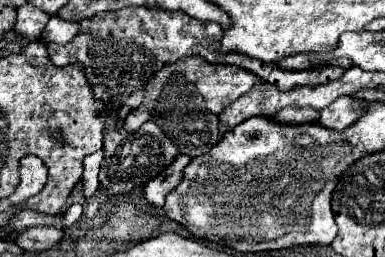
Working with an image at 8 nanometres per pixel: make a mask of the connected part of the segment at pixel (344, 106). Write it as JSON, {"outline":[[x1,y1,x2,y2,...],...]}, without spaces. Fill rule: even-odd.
{"outline":[[339,96,333,104,329,104,327,108,321,110,321,120,319,124,331,130,345,130,347,126,351,126,363,112,357,112,357,108,361,108,361,104,367,104,365,100,353,100,349,96]]}

